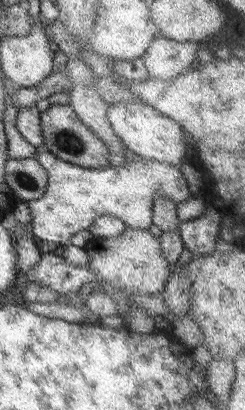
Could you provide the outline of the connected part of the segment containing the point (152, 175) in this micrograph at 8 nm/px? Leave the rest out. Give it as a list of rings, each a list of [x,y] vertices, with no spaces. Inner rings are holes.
[[[40,149],[35,157],[46,170],[47,184],[40,199],[27,202],[33,237],[60,248],[70,243],[72,236],[89,229],[97,217],[110,215],[121,219],[127,226],[148,230],[153,224],[153,199],[162,196],[175,204],[192,197],[180,167],[157,163],[153,159],[128,159],[125,164],[106,168],[86,169],[63,159],[52,152]]]

